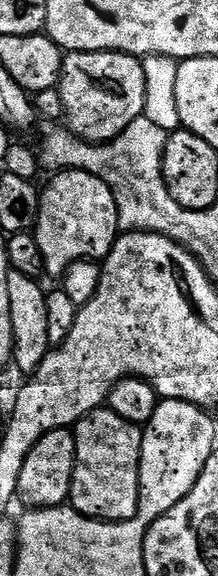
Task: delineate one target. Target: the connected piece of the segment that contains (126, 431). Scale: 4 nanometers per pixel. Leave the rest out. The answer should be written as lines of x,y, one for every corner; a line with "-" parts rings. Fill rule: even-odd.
107,406
87,412
74,426
76,462
73,466
71,507
90,519
102,521
130,520
138,514
140,494
140,455
144,433
141,425
131,424

